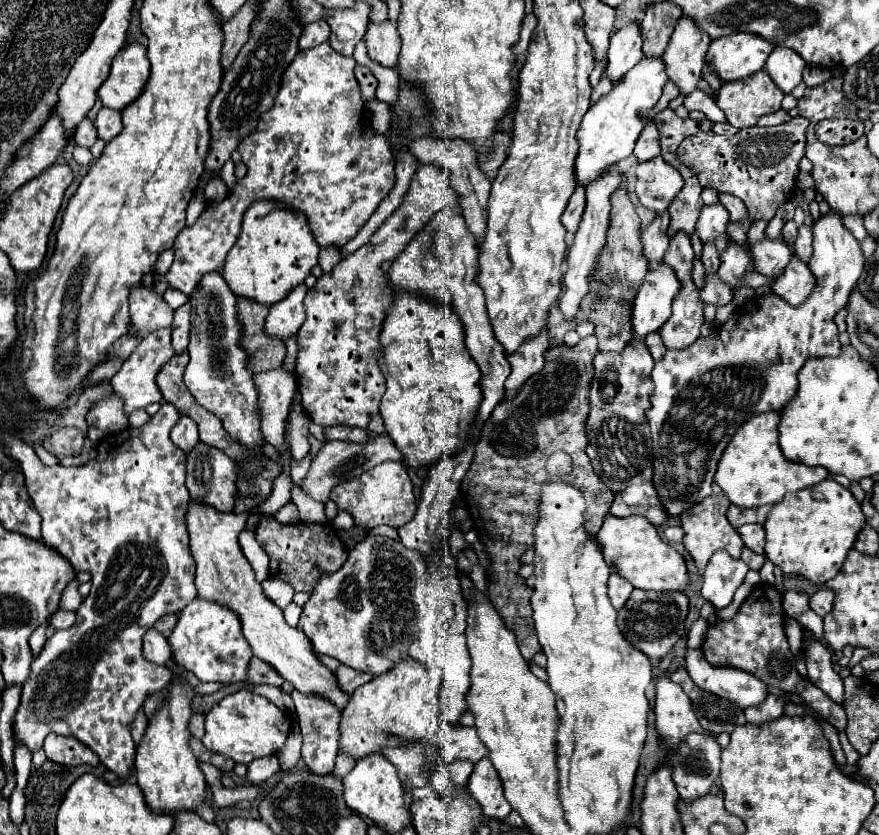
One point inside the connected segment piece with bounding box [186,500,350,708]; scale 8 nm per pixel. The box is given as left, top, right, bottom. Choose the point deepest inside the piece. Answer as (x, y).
(223, 575)

